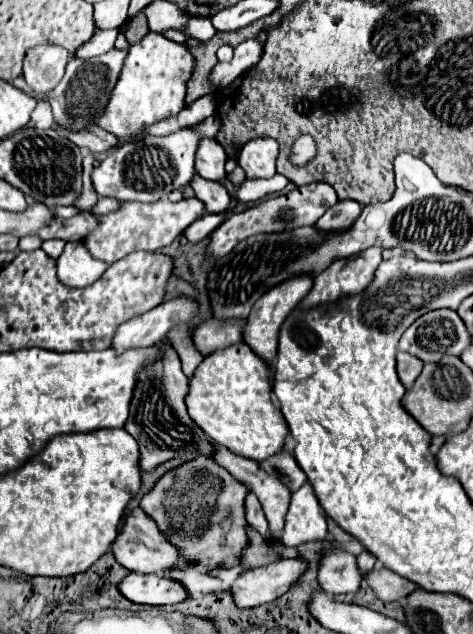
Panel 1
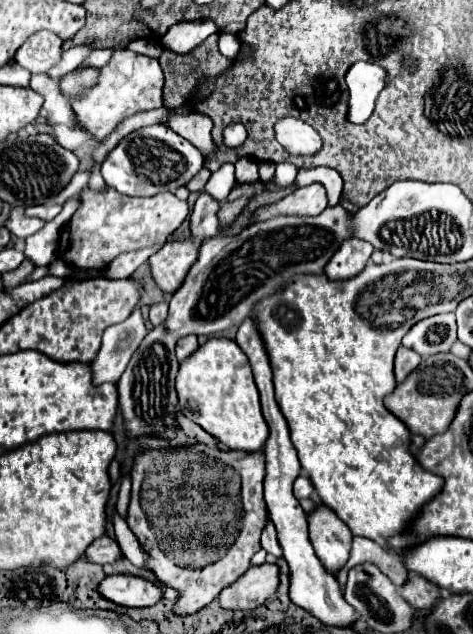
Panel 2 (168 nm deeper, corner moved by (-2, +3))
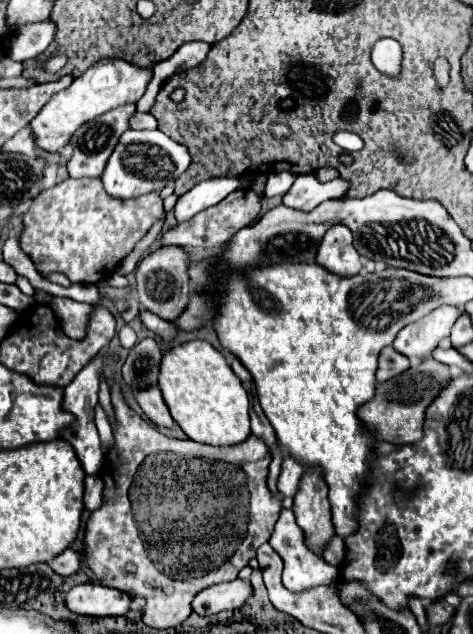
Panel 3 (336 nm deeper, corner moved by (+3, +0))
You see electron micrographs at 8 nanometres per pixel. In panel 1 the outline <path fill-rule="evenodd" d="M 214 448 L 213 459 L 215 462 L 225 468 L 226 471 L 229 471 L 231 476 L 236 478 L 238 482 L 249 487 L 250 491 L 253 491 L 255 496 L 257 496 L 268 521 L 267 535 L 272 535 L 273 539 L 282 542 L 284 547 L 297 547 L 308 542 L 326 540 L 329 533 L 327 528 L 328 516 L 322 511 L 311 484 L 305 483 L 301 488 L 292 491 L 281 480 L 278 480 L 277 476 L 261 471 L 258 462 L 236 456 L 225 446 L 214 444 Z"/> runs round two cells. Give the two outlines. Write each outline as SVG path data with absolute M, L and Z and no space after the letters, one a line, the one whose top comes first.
M214 444L214 448L215 452L213 459L215 462L220 464L222 468L225 468L226 471L229 471L231 476L236 478L238 482L245 484L246 487L249 487L250 491L255 493L255 496L257 496L261 507L263 508L266 520L268 521L267 535L272 535L273 539L280 541L282 529L285 524L285 517L290 507L292 490L282 483L281 480L278 480L277 476L261 471L258 462L254 462L254 460L249 460L248 458L243 458L241 456L236 456L235 454L232 454L228 448L225 448L225 446Z
M303 484L292 491L280 542L284 547L297 547L326 540L329 533L327 517L311 484Z

